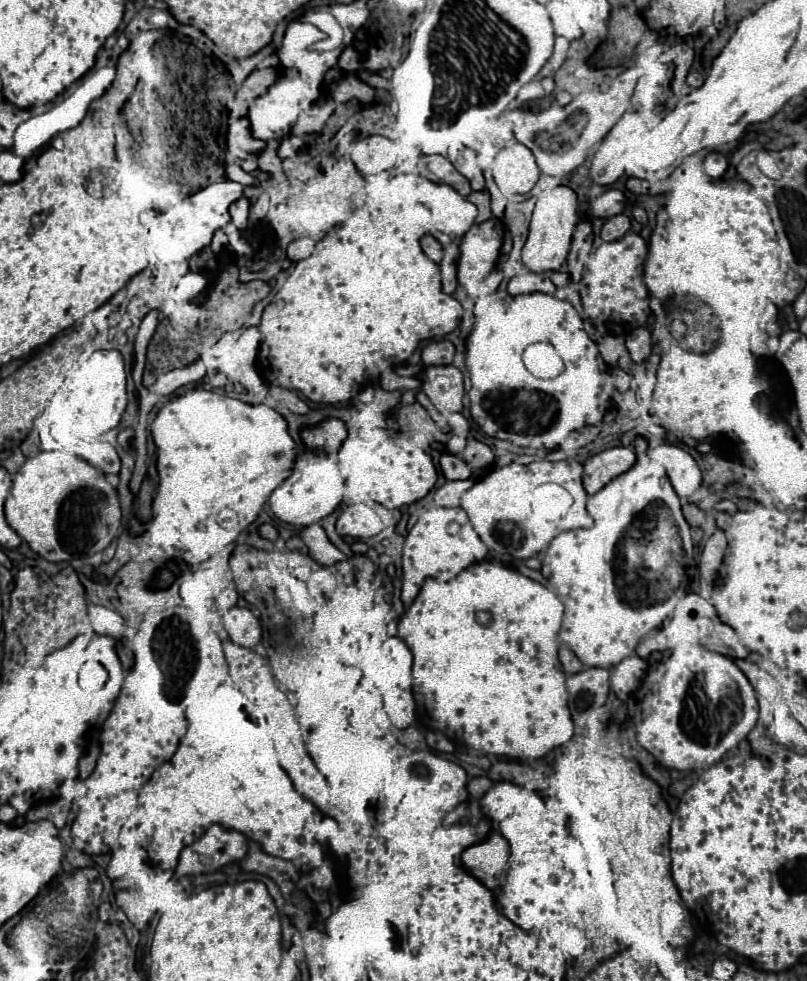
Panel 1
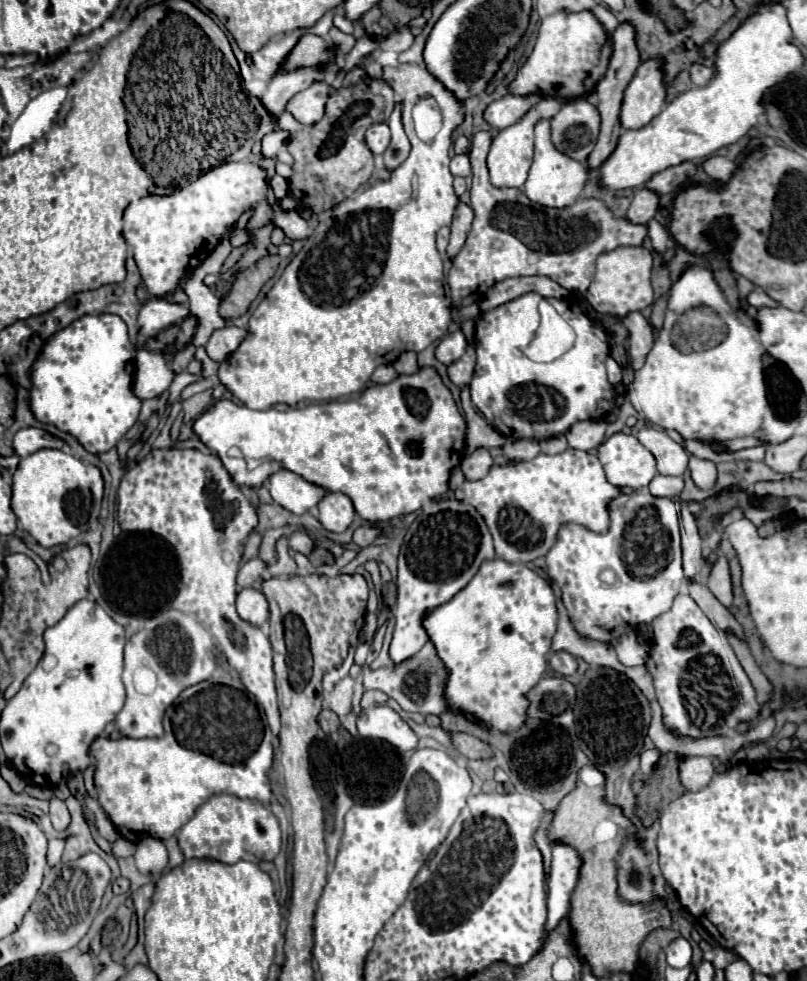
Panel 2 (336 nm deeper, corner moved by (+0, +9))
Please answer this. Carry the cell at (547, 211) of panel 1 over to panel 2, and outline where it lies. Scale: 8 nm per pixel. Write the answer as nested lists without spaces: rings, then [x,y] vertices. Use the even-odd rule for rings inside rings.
[[[541,118],[535,124],[535,158],[529,170],[529,178],[525,182],[525,194],[529,200],[539,202],[547,208],[567,208],[573,206],[579,198],[585,180],[587,180],[587,168],[573,158],[567,158],[565,154],[559,154],[555,146],[551,146],[551,132],[549,132],[549,120]]]

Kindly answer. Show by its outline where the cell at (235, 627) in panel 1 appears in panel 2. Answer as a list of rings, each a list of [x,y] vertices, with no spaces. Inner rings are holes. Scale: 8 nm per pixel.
[[[245,588],[245,590],[241,590],[237,594],[237,614],[245,622],[261,628],[267,622],[267,618],[269,618],[267,600],[263,598],[263,594],[259,590]]]

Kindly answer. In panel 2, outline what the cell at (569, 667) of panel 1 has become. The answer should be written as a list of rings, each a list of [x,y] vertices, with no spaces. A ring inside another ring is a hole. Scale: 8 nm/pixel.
[[[551,652],[549,666],[561,676],[571,676],[577,672],[577,658],[569,652]]]

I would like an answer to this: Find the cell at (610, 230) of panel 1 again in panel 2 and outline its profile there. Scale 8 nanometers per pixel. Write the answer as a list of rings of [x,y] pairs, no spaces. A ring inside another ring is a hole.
[[[641,188],[635,192],[625,218],[633,224],[647,224],[647,220],[655,216],[657,204],[659,204],[659,196],[647,188]]]

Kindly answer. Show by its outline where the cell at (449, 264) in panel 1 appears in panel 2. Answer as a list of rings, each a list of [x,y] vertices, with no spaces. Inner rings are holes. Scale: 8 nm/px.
[[[459,204],[453,216],[453,224],[451,224],[451,240],[447,246],[447,258],[453,260],[457,256],[457,252],[463,248],[467,234],[471,230],[471,220],[473,220],[473,212],[469,206]]]

